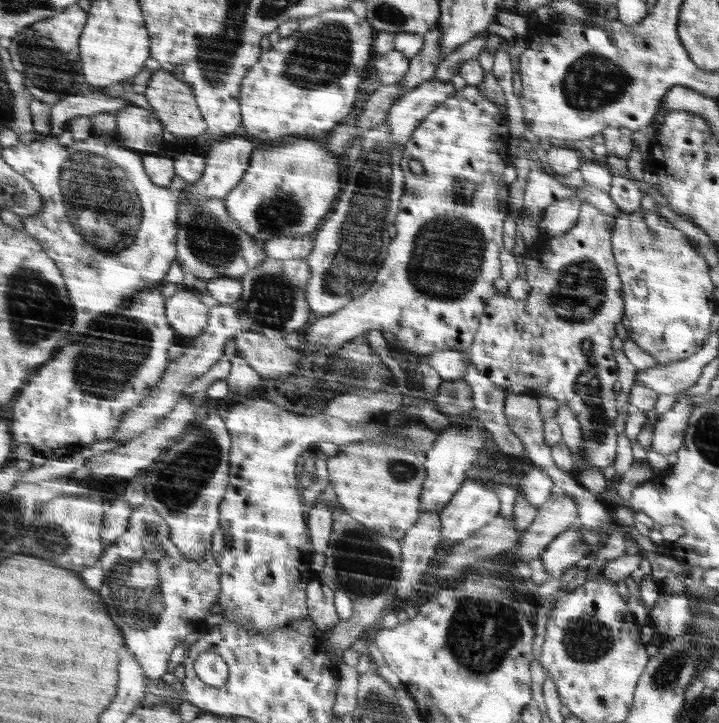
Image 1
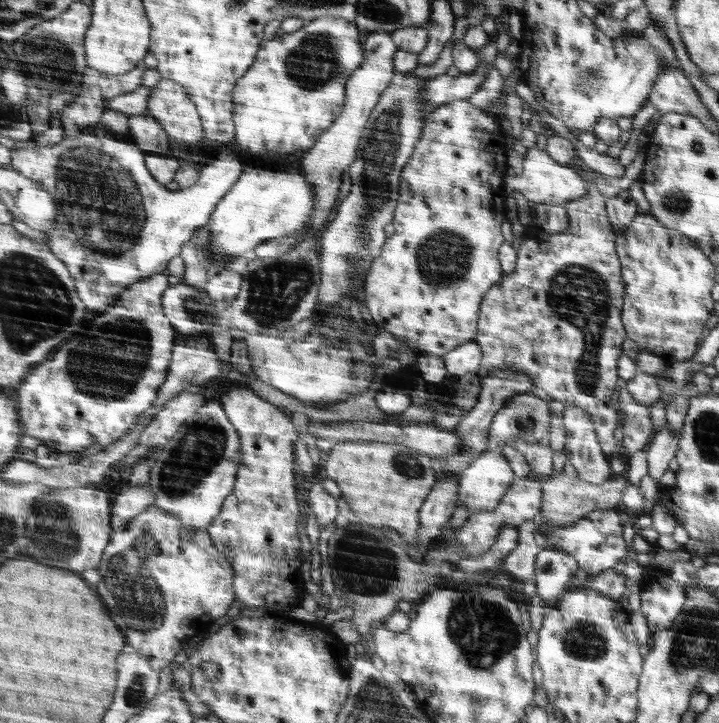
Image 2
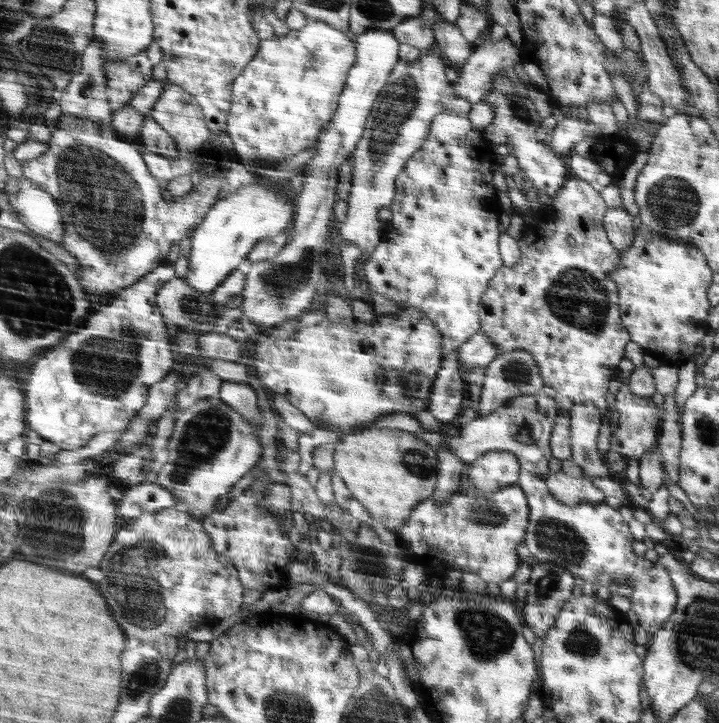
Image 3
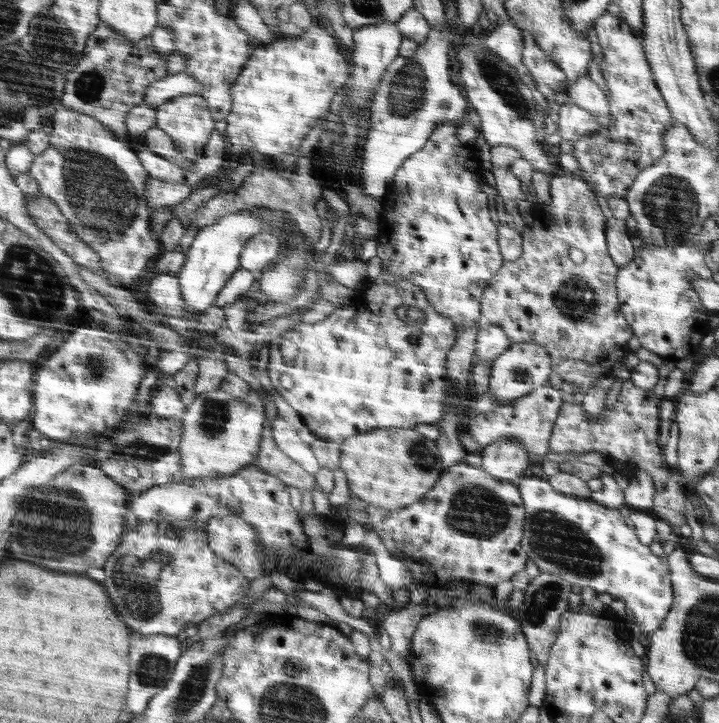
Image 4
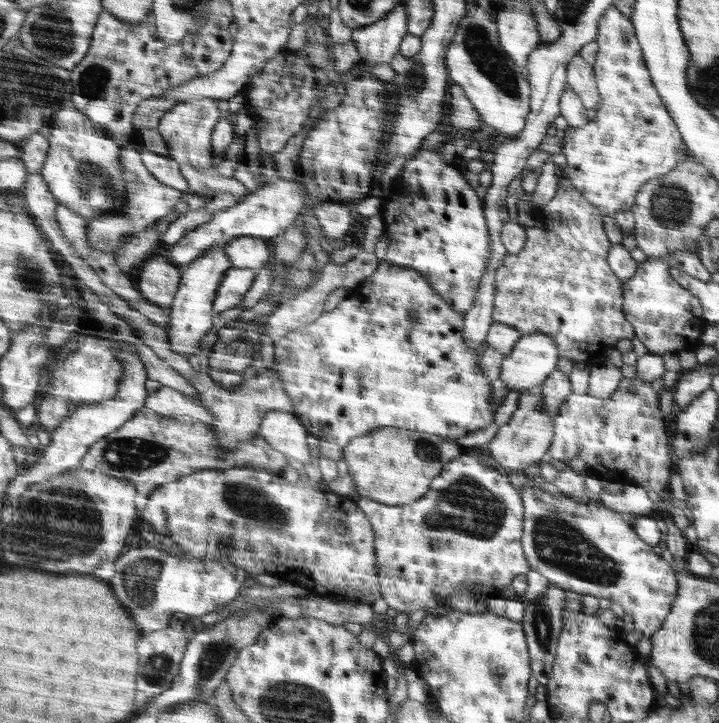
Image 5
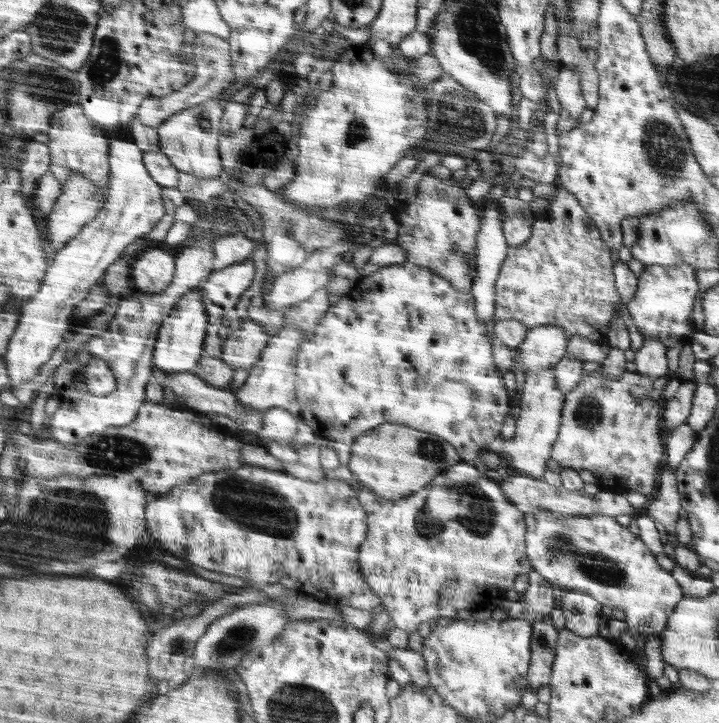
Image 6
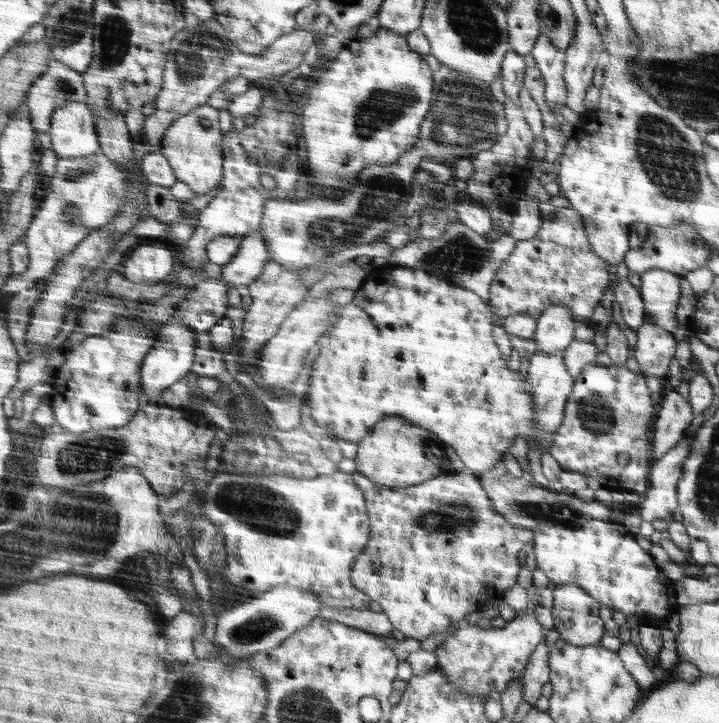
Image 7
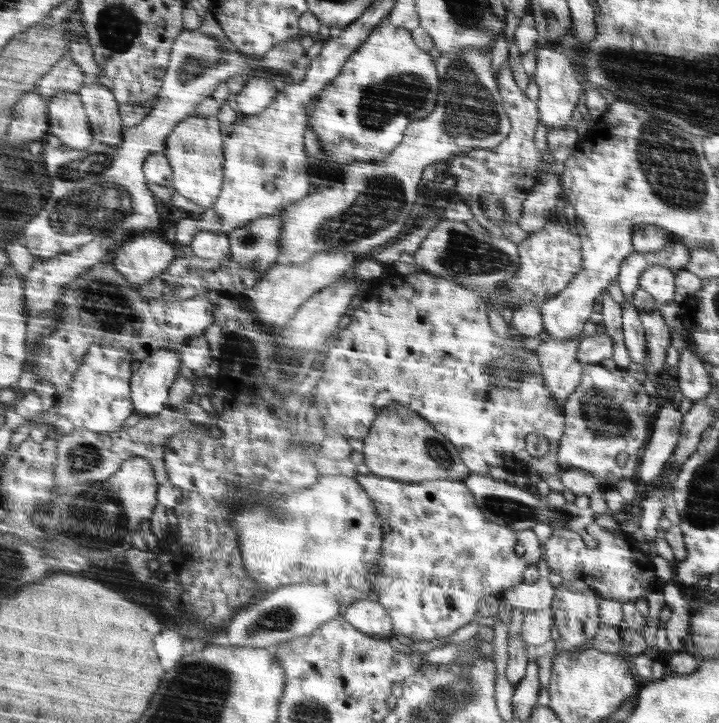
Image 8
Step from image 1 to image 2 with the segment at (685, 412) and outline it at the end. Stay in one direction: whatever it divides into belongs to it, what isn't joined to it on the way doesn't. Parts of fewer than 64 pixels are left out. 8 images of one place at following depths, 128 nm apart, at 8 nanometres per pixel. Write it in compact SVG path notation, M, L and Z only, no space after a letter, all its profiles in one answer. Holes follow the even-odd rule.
M669 426L662 427L652 437L652 442L646 448L648 476L654 480L660 480L661 476L668 470L669 462L675 458L678 447L678 436L675 436Z

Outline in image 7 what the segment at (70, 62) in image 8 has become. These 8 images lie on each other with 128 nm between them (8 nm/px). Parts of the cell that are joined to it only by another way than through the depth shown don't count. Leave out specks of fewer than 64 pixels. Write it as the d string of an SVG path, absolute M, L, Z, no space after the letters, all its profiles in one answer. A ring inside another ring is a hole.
M52 60L50 68L34 83L26 104L32 112L32 124L38 132L51 132L58 108L70 102L88 99L85 73Z

